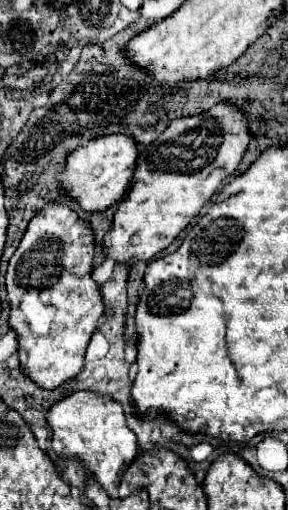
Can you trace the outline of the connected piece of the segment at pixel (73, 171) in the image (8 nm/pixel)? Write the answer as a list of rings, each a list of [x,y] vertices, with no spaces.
[[[123,133],[103,135],[91,139],[83,147],[77,147],[67,157],[67,167],[59,175],[59,181],[63,183],[67,195],[75,197],[85,211],[103,211],[109,205],[121,201],[125,191],[129,189],[137,165],[137,155],[139,155],[139,143],[133,137]]]

